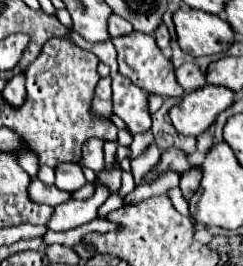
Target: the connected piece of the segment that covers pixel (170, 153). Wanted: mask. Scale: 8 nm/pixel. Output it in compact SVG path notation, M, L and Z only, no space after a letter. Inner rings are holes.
M166 148L162 152L162 158L160 158L160 164L154 168L156 174L168 170L168 168L174 168L178 174L186 172L186 168L190 168L190 162L188 162L188 154L182 152L180 148Z

